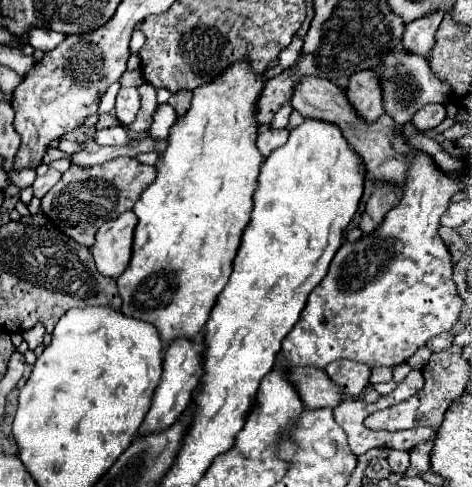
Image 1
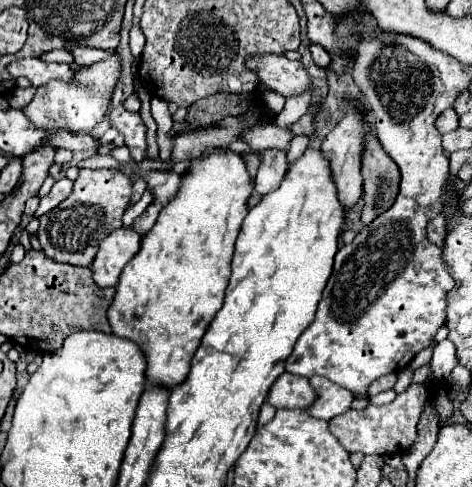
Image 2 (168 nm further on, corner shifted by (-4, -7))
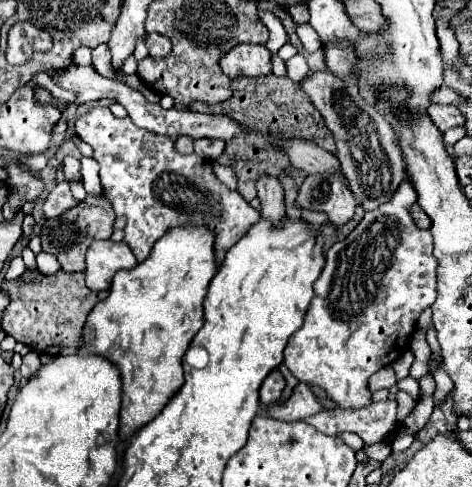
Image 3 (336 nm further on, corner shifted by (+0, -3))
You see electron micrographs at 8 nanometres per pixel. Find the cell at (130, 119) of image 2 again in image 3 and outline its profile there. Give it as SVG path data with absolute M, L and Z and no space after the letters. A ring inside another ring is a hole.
M95 107L77 119L75 131L95 149L93 159L101 167L99 177L103 193L111 201L117 217L127 217L125 243L139 261L149 255L153 243L169 227L205 223L217 231L215 251L219 265L225 251L259 219L259 213L237 191L229 191L213 175L213 169L205 159L195 153L179 155L169 137L143 131L131 121L131 117L119 119L109 111L109 107Z

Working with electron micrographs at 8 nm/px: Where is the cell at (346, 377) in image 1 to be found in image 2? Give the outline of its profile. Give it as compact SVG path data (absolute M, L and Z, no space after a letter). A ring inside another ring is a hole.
M311 377L309 383L317 395L315 401L311 403L311 407L307 409L309 415L329 421L335 415L341 415L351 407L351 401L353 401L351 391L347 391L323 377Z

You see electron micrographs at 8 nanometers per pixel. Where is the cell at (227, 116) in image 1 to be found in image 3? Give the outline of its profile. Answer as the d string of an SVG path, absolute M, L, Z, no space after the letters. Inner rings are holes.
M195 223L187 227L171 227L171 231L167 231L167 235L163 235L153 245L151 255L143 263L137 263L137 267L133 269L121 269L115 273L109 289L111 293L107 295L107 299L99 301L89 313L85 325L87 329L83 331L85 341L81 347L81 355L99 353L121 369L121 439L131 437L137 429L149 423L183 385L181 359L195 333L203 327L203 299L207 295L209 281L215 273L215 233L209 227Z

